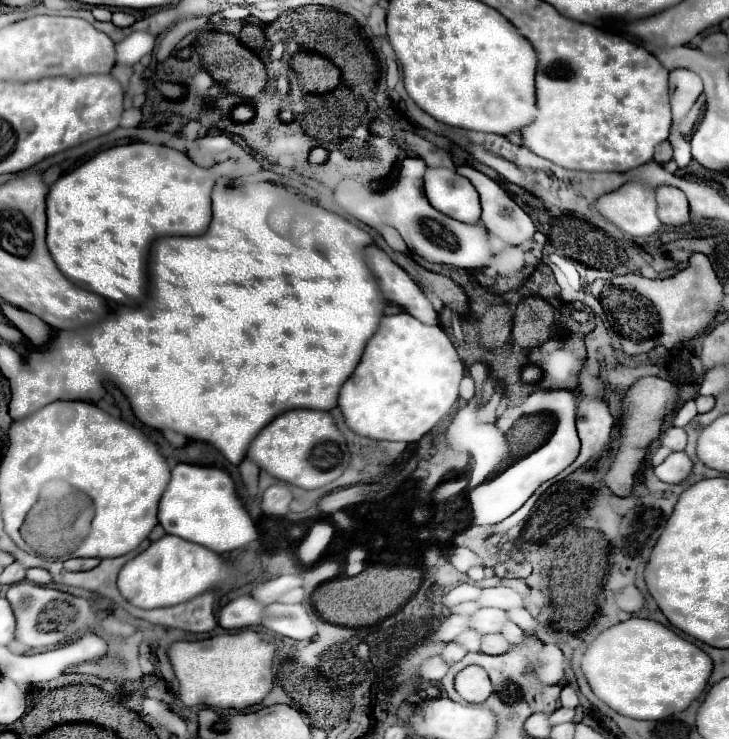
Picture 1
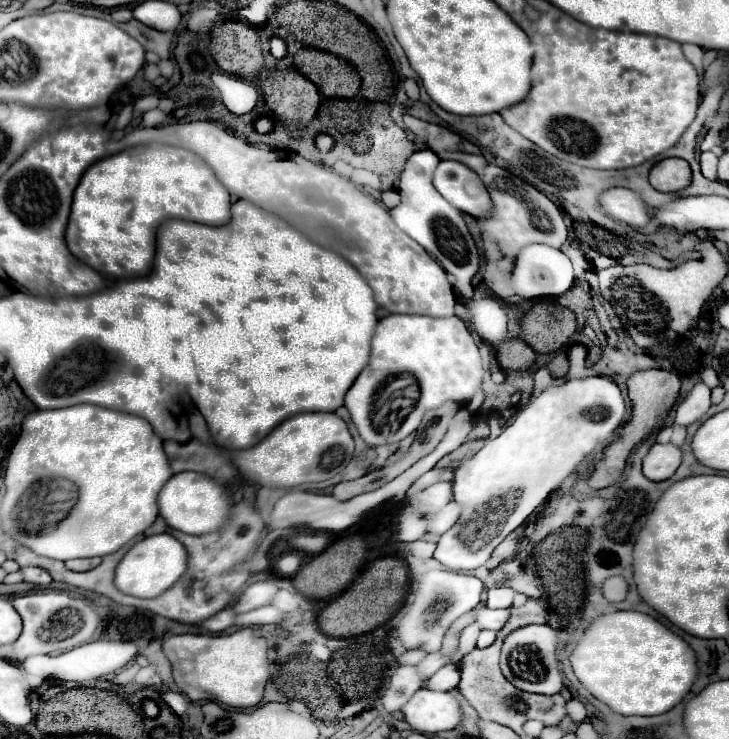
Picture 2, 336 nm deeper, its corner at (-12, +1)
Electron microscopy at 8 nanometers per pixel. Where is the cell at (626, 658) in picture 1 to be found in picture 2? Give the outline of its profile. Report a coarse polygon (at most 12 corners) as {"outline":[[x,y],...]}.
{"outline":[[638,611],[598,617],[578,681],[620,715],[692,689],[692,647]]}

